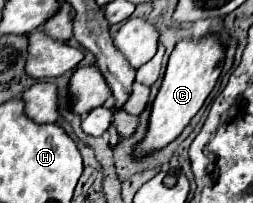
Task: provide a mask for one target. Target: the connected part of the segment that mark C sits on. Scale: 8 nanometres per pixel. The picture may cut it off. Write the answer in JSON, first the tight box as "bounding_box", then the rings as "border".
{"bounding_box":[132,36,224,160],"border":[[[204,36],[200,42],[180,40],[176,44],[174,52],[170,54],[164,78],[162,78],[162,86],[152,104],[146,136],[134,146],[132,158],[136,158],[136,160],[146,158],[146,156],[162,150],[164,146],[168,146],[172,140],[176,140],[182,134],[186,124],[204,106],[204,100],[212,92],[212,88],[220,76],[222,62],[224,62],[224,48],[216,36]]]}

